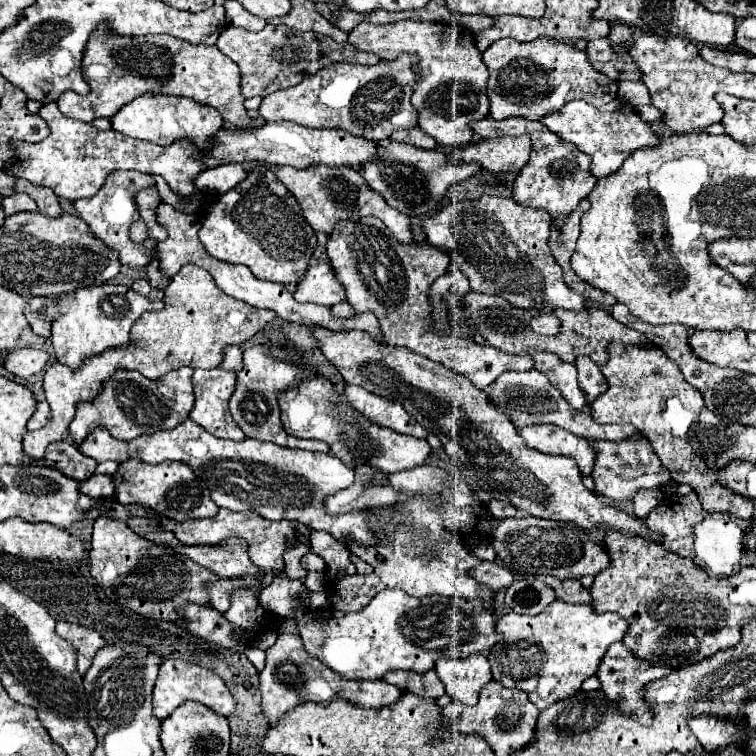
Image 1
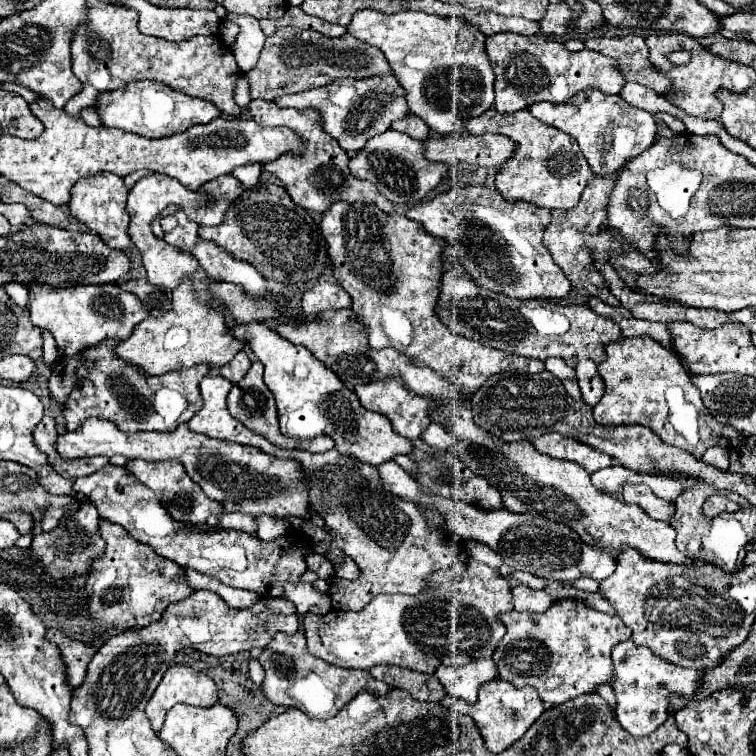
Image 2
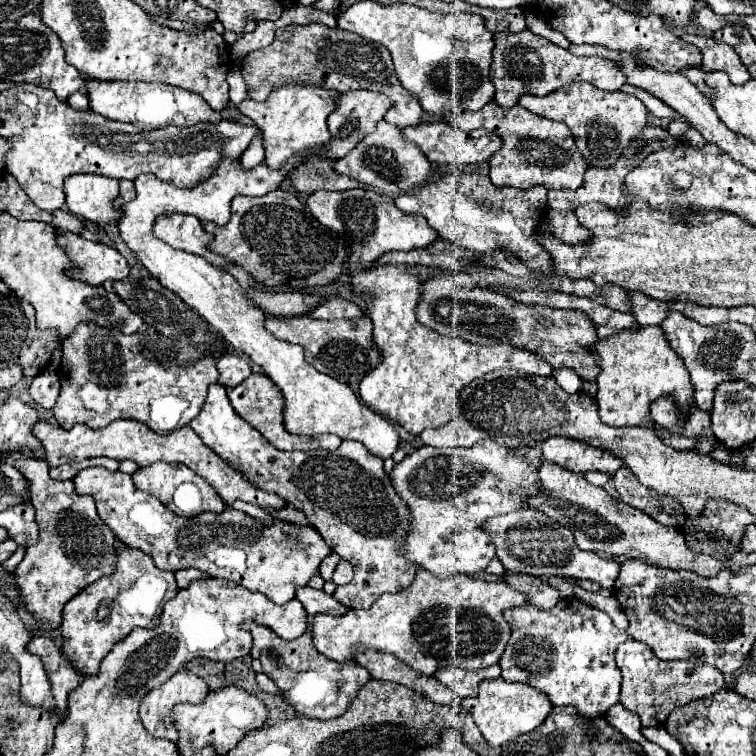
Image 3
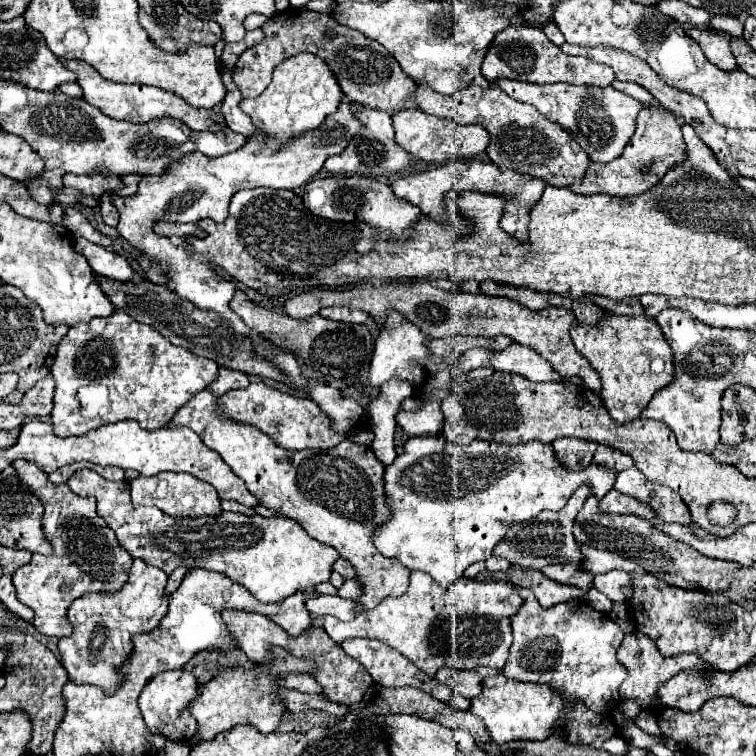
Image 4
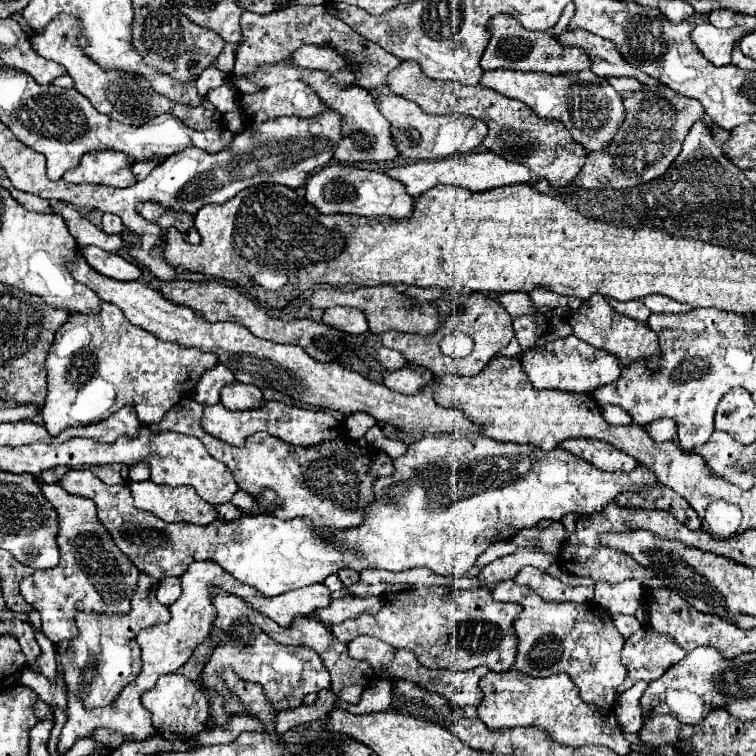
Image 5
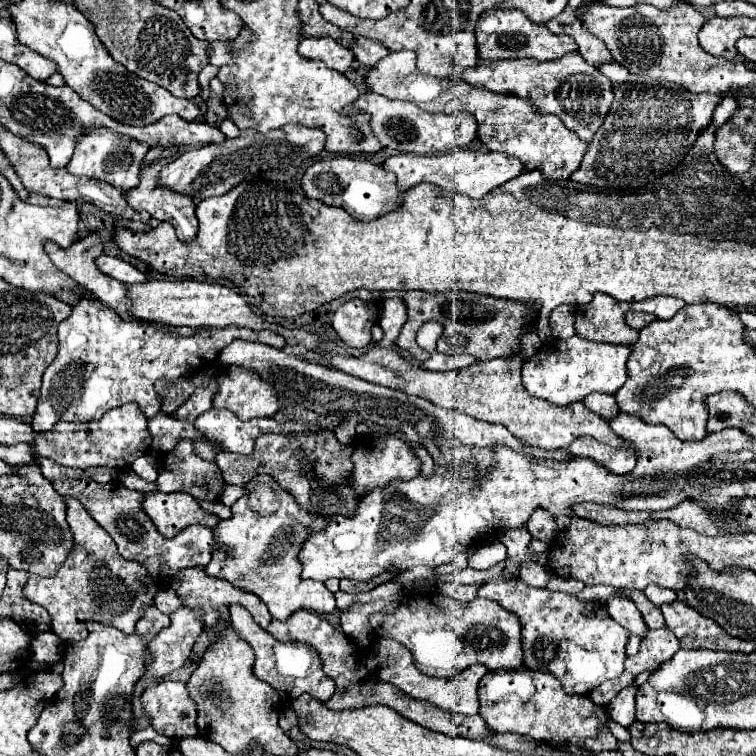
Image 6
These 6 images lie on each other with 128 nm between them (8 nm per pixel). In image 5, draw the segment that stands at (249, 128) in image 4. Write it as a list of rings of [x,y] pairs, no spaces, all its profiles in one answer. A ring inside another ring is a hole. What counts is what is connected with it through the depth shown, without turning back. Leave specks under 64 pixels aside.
[[[226,82],[218,88],[212,88],[208,94],[206,94],[206,100],[216,108],[220,110],[222,114],[226,112],[232,112],[238,108],[238,100],[236,100],[236,90]]]

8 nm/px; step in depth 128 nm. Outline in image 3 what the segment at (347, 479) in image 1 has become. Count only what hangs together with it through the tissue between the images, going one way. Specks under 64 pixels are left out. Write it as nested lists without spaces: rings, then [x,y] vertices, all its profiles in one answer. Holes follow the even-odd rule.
[[[38,420],[38,424],[32,428],[32,434],[42,442],[44,448],[44,460],[50,464],[50,468],[56,468],[60,464],[68,462],[82,462],[86,458],[114,458],[114,460],[134,460],[140,468],[150,466],[154,462],[168,462],[168,464],[186,464],[190,470],[194,470],[198,476],[208,480],[212,488],[220,494],[224,504],[232,504],[234,500],[242,500],[254,506],[272,506],[272,508],[282,508],[286,502],[272,494],[272,492],[262,492],[256,486],[252,486],[244,476],[240,476],[238,470],[230,468],[228,462],[224,462],[214,450],[210,450],[200,436],[190,428],[182,426],[176,432],[170,434],[156,434],[148,426],[136,422],[136,420],[116,420],[108,424],[102,430],[90,430],[84,424],[74,426],[72,430],[64,430],[60,426],[50,426],[44,420]]]

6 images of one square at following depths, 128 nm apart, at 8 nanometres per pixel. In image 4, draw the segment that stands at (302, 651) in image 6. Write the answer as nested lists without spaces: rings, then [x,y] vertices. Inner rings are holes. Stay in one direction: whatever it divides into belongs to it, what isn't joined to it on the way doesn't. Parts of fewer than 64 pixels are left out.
[[[284,648],[272,650],[272,662],[260,664],[252,670],[228,668],[218,672],[210,682],[200,684],[200,698],[190,704],[192,716],[198,720],[198,736],[202,740],[214,740],[220,732],[234,728],[236,724],[252,724],[260,732],[274,732],[286,712],[286,706],[280,698],[278,678],[288,674],[314,674],[316,666],[310,660],[296,658]]]

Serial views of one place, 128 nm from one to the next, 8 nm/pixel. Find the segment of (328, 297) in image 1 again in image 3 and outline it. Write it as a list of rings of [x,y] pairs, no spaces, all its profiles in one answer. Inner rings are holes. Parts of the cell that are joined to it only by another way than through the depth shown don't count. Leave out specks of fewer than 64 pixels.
[[[328,298],[328,302],[316,306],[316,310],[310,312],[312,318],[322,318],[322,320],[334,320],[334,318],[360,318],[364,312],[360,306],[356,306],[350,300],[344,298]]]

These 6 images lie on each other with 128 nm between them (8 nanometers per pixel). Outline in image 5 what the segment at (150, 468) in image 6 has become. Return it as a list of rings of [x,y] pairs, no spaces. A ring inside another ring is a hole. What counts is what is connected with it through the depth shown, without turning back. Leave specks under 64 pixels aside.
[[[138,464],[138,466],[130,466],[130,480],[132,482],[144,482],[150,478],[150,468],[148,464]]]

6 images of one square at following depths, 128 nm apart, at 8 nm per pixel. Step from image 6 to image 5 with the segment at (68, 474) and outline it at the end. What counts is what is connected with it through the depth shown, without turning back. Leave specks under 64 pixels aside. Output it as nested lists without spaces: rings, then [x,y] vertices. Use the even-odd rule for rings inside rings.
[[[56,466],[56,468],[52,468],[52,470],[44,470],[40,476],[42,476],[42,480],[44,480],[46,484],[56,484],[66,472],[68,472],[68,468]]]

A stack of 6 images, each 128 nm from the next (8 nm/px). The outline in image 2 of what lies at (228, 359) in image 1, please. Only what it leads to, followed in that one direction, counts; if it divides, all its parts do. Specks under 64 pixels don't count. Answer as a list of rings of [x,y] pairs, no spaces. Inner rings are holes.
[[[238,352],[238,354],[228,362],[228,364],[220,366],[216,372],[218,372],[220,376],[228,378],[232,384],[236,384],[240,378],[246,376],[248,368],[250,368],[250,360],[248,360],[246,352]]]

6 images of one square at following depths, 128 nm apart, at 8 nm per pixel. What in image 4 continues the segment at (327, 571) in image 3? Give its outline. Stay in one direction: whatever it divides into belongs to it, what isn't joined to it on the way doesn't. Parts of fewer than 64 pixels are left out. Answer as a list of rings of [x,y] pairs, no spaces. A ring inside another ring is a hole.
[[[338,558],[338,560],[334,562],[334,570],[336,570],[338,574],[342,574],[346,580],[350,580],[350,578],[354,578],[354,576],[356,576],[356,574],[354,574],[356,570],[354,570],[354,568],[352,568],[352,564],[350,564],[348,560],[344,560],[344,558]]]

